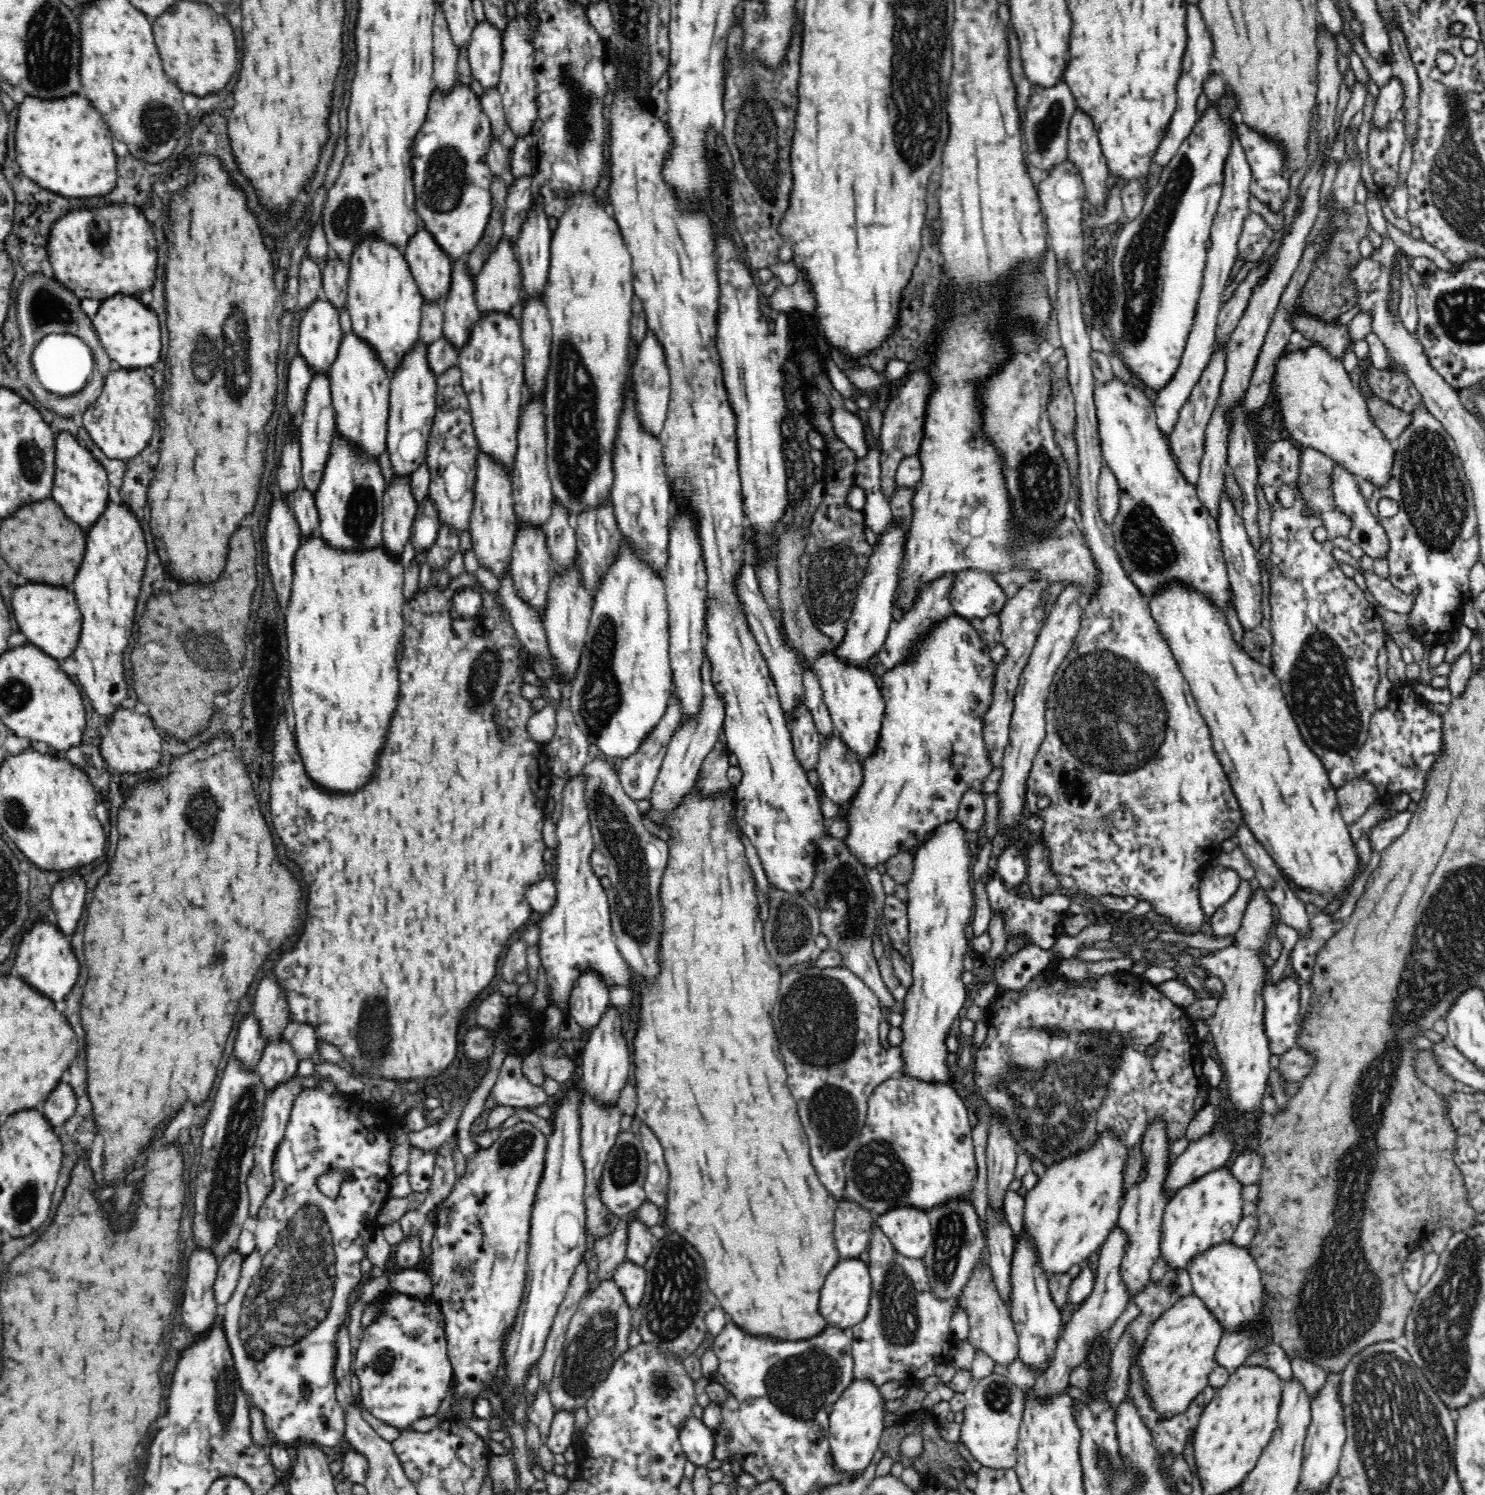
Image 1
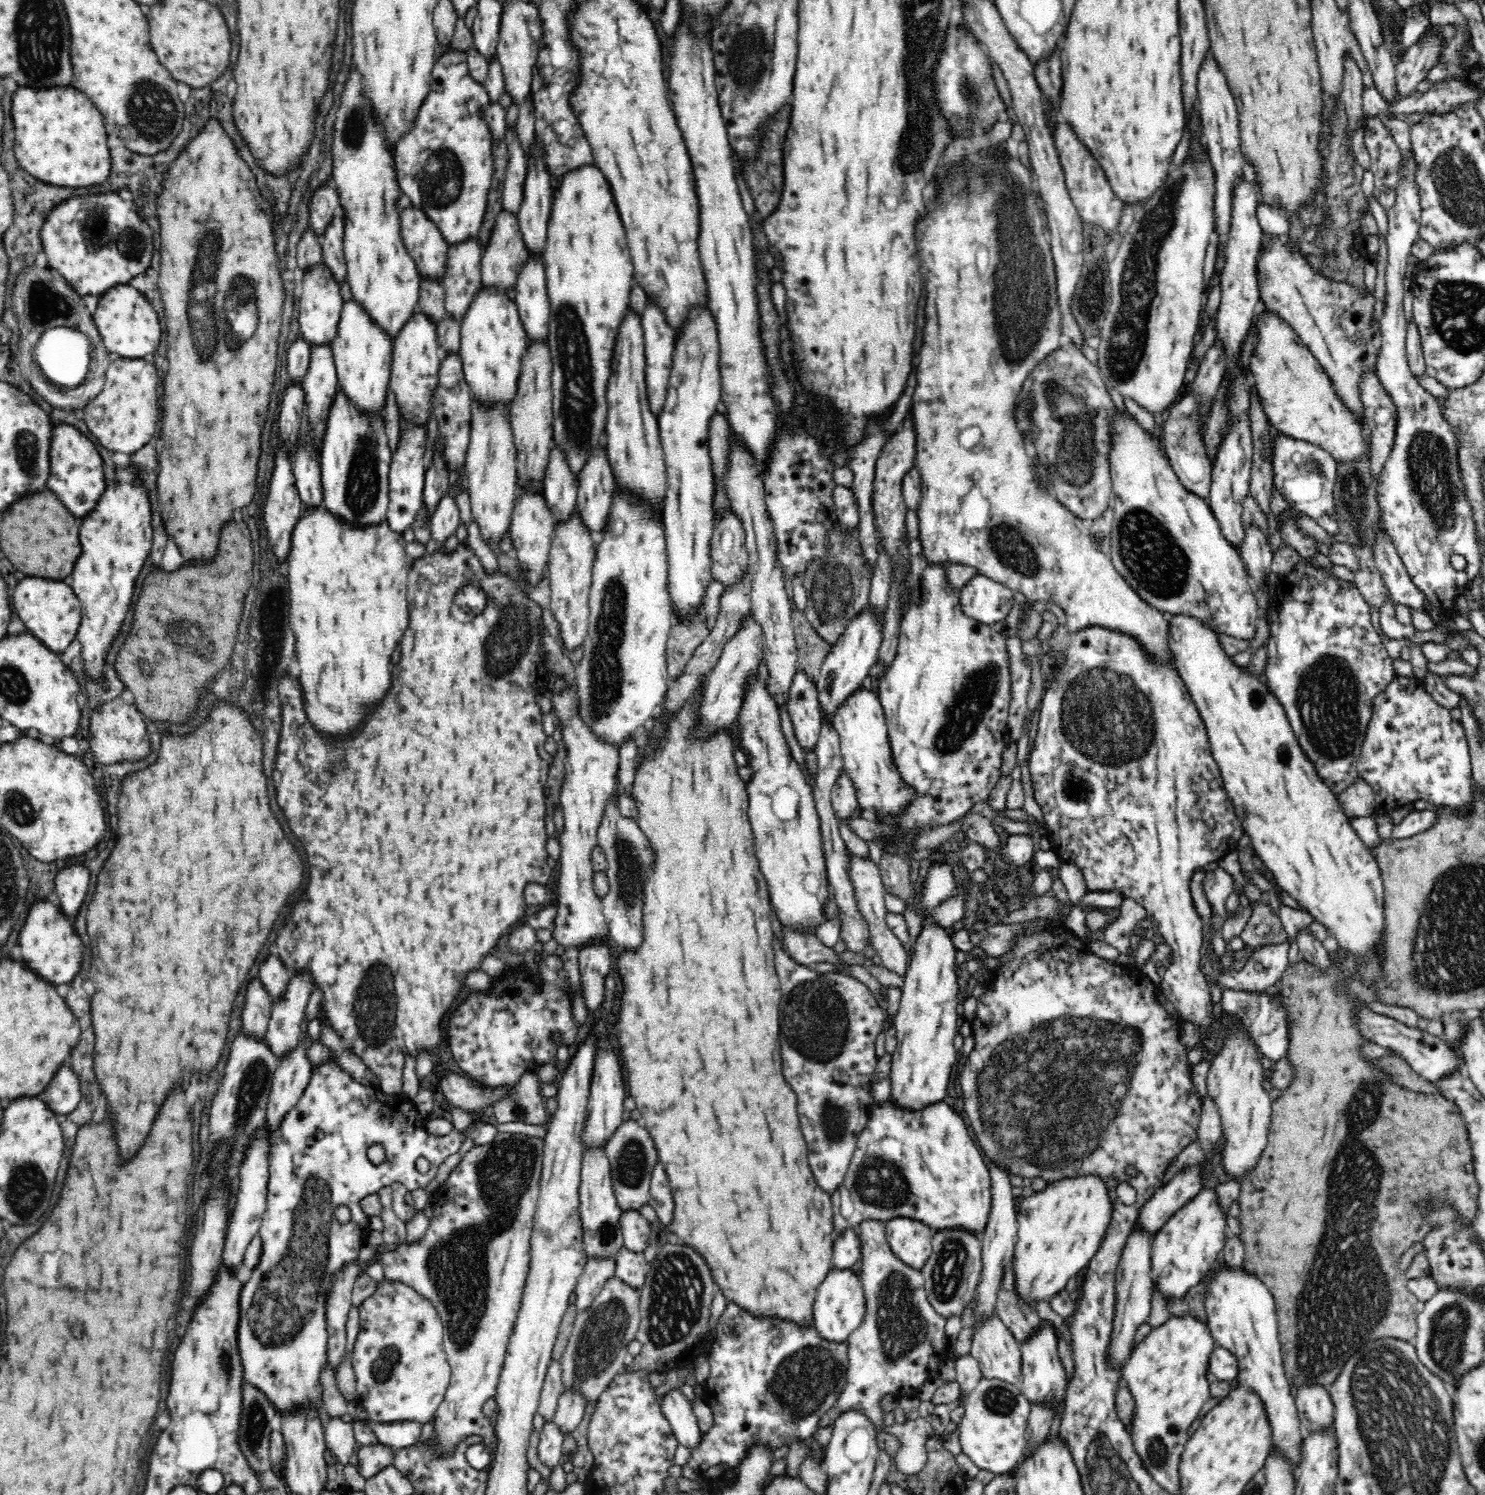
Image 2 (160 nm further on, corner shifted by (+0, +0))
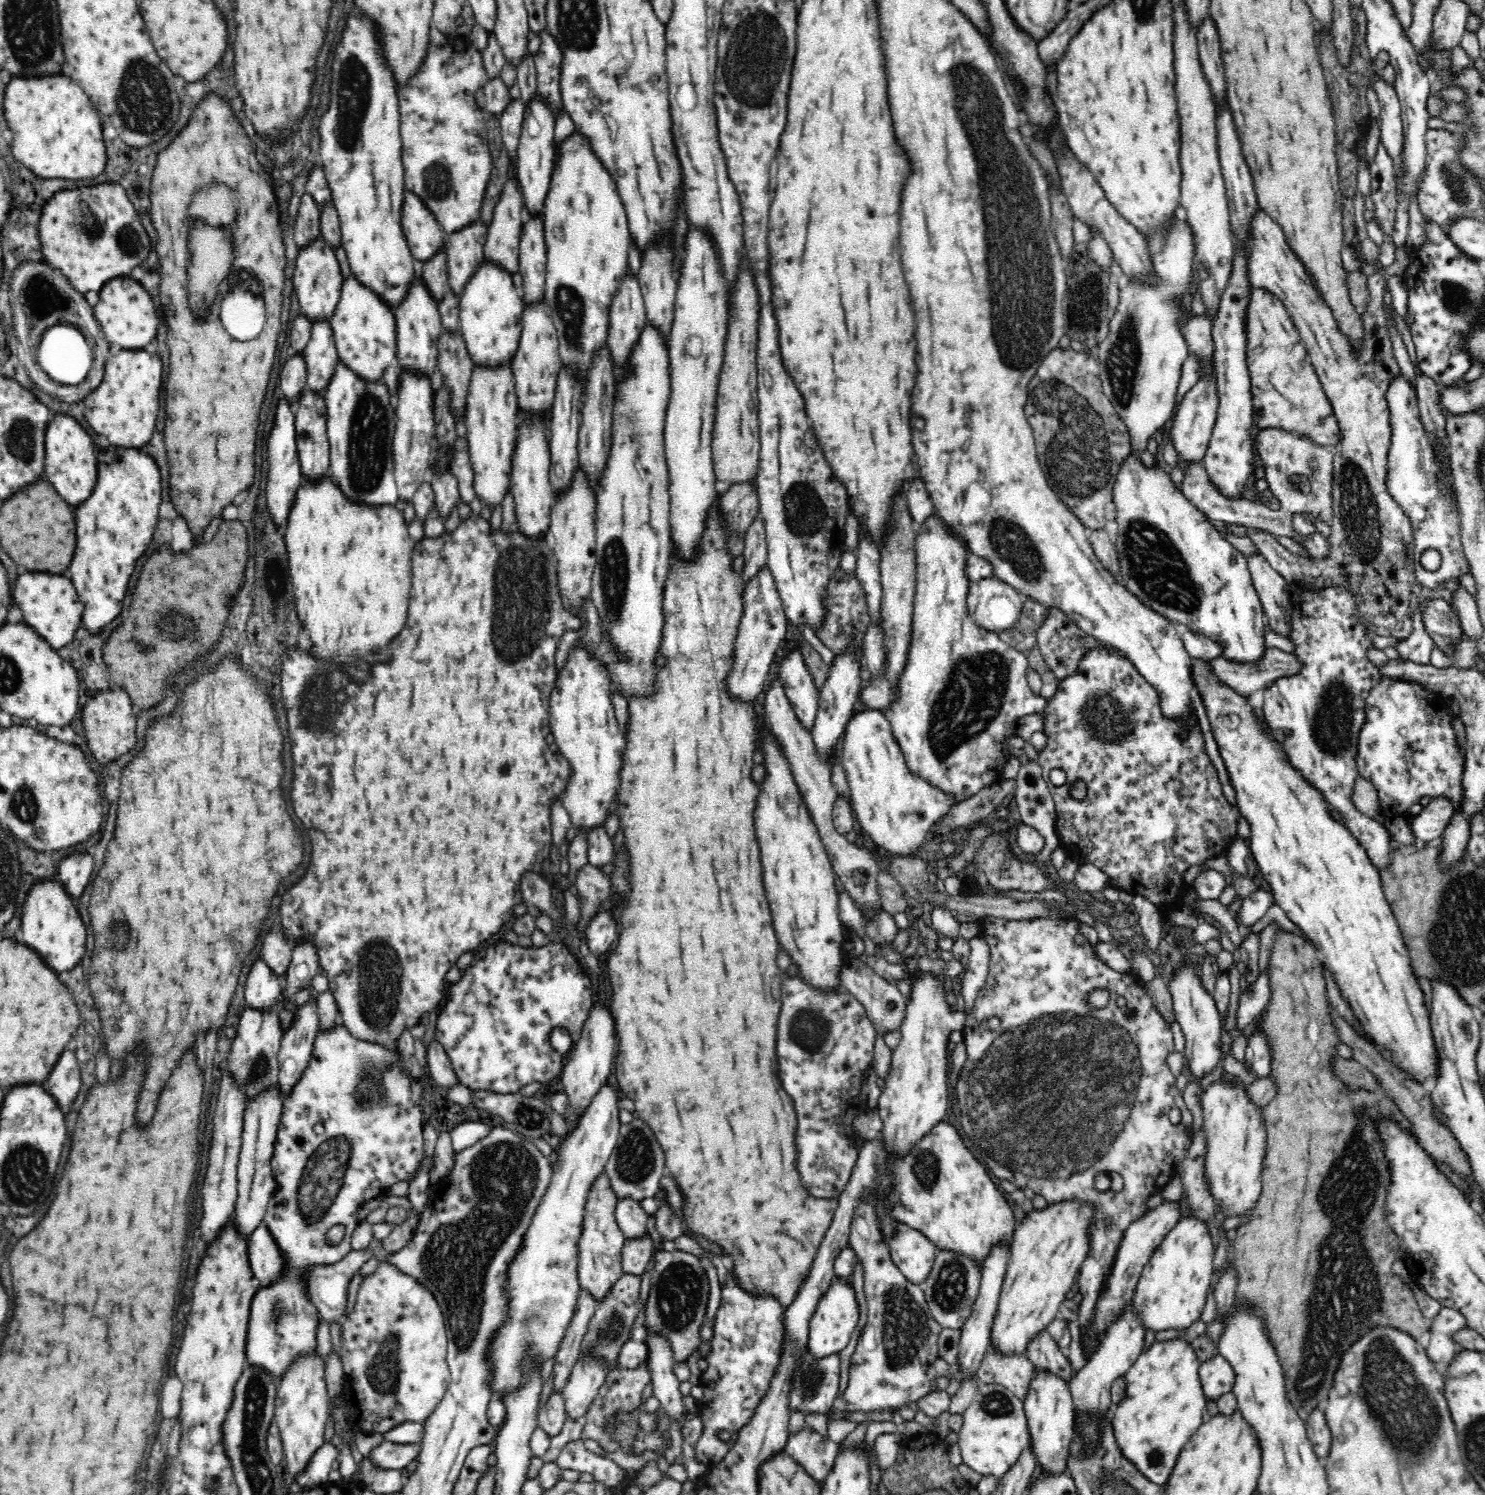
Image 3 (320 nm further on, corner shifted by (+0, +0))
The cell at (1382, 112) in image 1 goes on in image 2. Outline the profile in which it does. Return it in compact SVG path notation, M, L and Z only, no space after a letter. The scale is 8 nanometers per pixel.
M1431 26L1416 45L1408 48L1395 63L1395 83L1399 98L1416 90L1416 85L1426 80L1427 72L1440 64L1446 50L1446 39L1437 26Z

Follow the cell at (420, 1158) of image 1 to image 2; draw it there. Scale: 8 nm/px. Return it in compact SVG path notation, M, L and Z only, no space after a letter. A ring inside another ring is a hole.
M329 1047L328 1050L328 1061L312 1068L306 1090L294 1108L283 1116L270 1137L267 1210L259 1228L263 1251L250 1280L243 1284L241 1290L238 1350L245 1382L262 1390L278 1413L294 1411L308 1400L320 1409L327 1448L332 1451L337 1463L347 1467L356 1450L356 1434L352 1424L342 1422L341 1418L327 1419L322 1407L322 1386L318 1374L327 1360L325 1306L330 1276L338 1268L359 1258L358 1250L367 1244L366 1237L370 1234L368 1217L360 1208L360 1200L392 1183L404 1184L409 1191L426 1188L444 1159L456 1154L468 1138L475 1145L488 1144L494 1140L497 1130L489 1123L471 1122L466 1130L453 1128L446 1136L430 1134L410 1097L404 1093L386 1094L380 1086L356 1081L338 1065L335 1050ZM374 1144L381 1144L386 1152L386 1159L380 1165L372 1164L366 1155ZM420 1156L429 1162L429 1170L425 1174L416 1169L416 1160ZM341 1206L348 1207L352 1213L347 1224L340 1224L334 1217Z

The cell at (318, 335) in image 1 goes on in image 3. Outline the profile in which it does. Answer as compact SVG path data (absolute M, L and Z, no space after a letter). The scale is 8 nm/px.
M318 234L312 242L308 242L307 246L298 248L292 276L293 289L299 300L300 311L312 321L320 318L329 319L331 314L334 314L340 298L344 276L334 253L334 247L330 247L321 234Z

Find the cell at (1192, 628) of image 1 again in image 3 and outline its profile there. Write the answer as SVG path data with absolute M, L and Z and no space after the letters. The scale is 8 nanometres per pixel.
M1194 659L1193 662L1193 679L1195 682L1194 690L1199 690L1201 694L1203 703L1205 704L1205 709L1207 710L1207 715L1212 726L1212 731L1214 732L1214 739L1218 744L1222 760L1226 765L1226 770L1228 770L1228 776L1230 777L1231 784L1234 786L1236 791L1237 804L1239 812L1242 816L1246 818L1248 824L1251 828L1251 835L1247 840L1248 847L1253 854L1258 868L1262 871L1263 878L1270 885L1270 892L1272 892L1272 899L1274 899L1274 904L1278 904L1280 908L1285 912L1285 916L1288 917L1293 924L1300 929L1304 935L1306 935L1308 942L1315 947L1315 950L1319 954L1322 960L1322 966L1324 970L1328 970L1334 979L1334 983L1340 993L1342 998L1350 1006L1350 1009L1354 1011L1354 1017L1358 1019L1358 1025L1362 1027L1362 1036L1368 1040L1368 1043L1372 1043L1378 1053L1384 1057L1384 1059L1390 1060L1393 1064L1396 1064L1405 1074L1407 1078L1416 1081L1422 1085L1429 1079L1435 1080L1438 1078L1438 1072L1440 1072L1440 1061L1438 1059L1436 1045L1434 1042L1434 1035L1432 1034L1431 1027L1431 1011L1428 1010L1425 1004L1425 995L1420 985L1418 983L1418 976L1414 973L1414 967L1412 967L1412 959L1410 959L1410 953L1406 949L1406 944L1404 943L1404 938L1400 927L1398 926L1397 920L1393 915L1393 910L1387 901L1385 890L1382 886L1381 874L1378 873L1376 867L1372 865L1372 861L1368 858L1368 853L1364 850L1364 847L1356 841L1354 835L1350 833L1348 829L1342 822L1338 820L1337 816L1332 812L1331 808L1326 804L1326 799L1322 797L1322 793L1318 789L1314 788L1288 761L1286 756L1286 751L1282 749L1282 745L1276 742L1272 738L1271 731L1268 729L1263 730L1260 728L1254 719L1254 714L1252 713L1252 708L1250 707L1251 697L1246 697L1237 693L1236 691L1222 685L1216 677L1210 675L1208 671L1208 661L1203 661L1202 659Z

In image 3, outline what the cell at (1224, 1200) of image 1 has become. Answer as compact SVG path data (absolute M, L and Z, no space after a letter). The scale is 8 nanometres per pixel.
M1186 1217L1164 1237L1144 1267L1131 1302L1144 1330L1187 1329L1202 1316L1213 1278L1215 1257L1210 1229L1204 1221Z

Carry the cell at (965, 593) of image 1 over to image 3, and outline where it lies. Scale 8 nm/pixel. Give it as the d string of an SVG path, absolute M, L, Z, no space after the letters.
M992 576L970 583L967 609L978 626L1000 634L1018 622L1024 598L1012 586Z

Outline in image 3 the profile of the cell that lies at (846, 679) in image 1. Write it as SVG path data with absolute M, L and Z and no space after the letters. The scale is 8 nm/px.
M864 709L855 711L848 721L846 732L840 742L839 755L841 767L846 773L850 789L850 801L860 823L862 835L870 837L881 853L888 852L898 857L916 857L915 852L922 848L930 827L938 822L954 805L968 797L957 800L953 794L932 786L924 777L914 774L906 764L906 759L898 741L892 733L890 721L884 711Z

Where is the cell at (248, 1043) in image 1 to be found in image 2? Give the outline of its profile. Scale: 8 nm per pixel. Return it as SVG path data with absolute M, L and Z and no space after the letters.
M254 977L247 984L245 1005L241 1014L241 1030L250 1036L264 1038L274 1000L268 995L266 987L261 983L260 977Z

